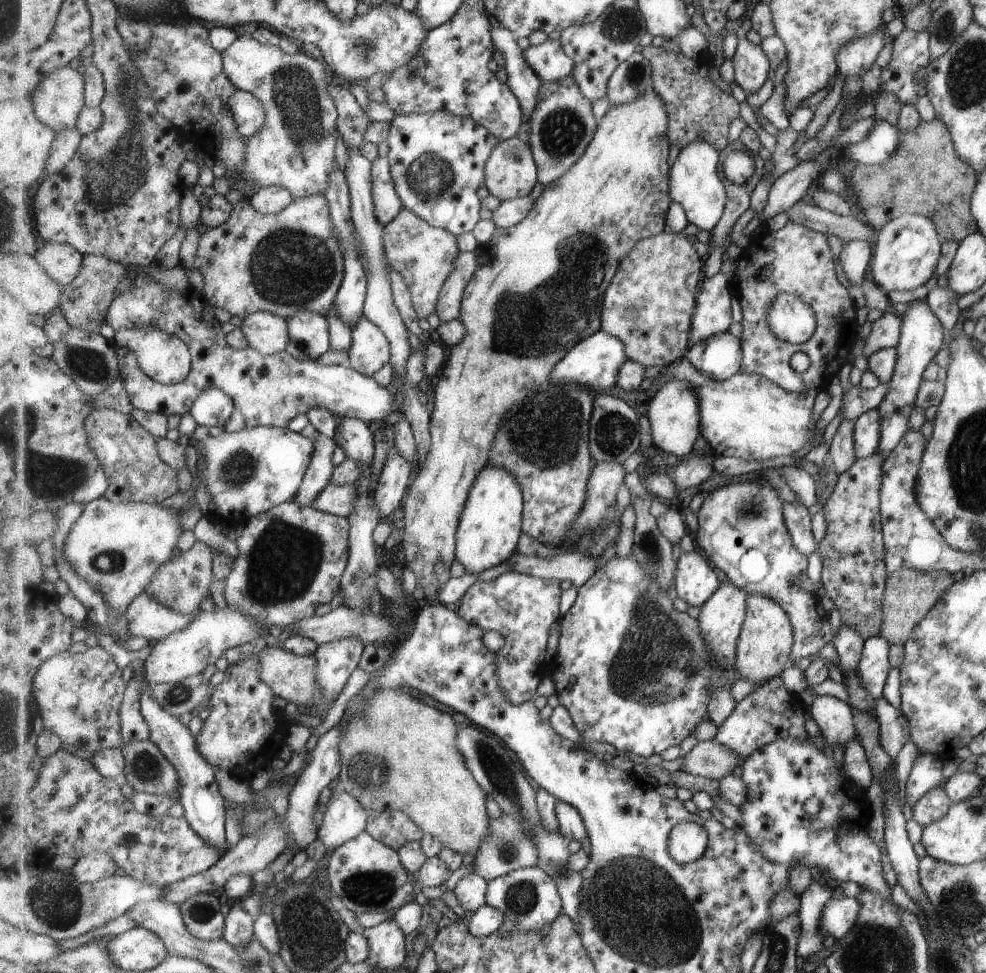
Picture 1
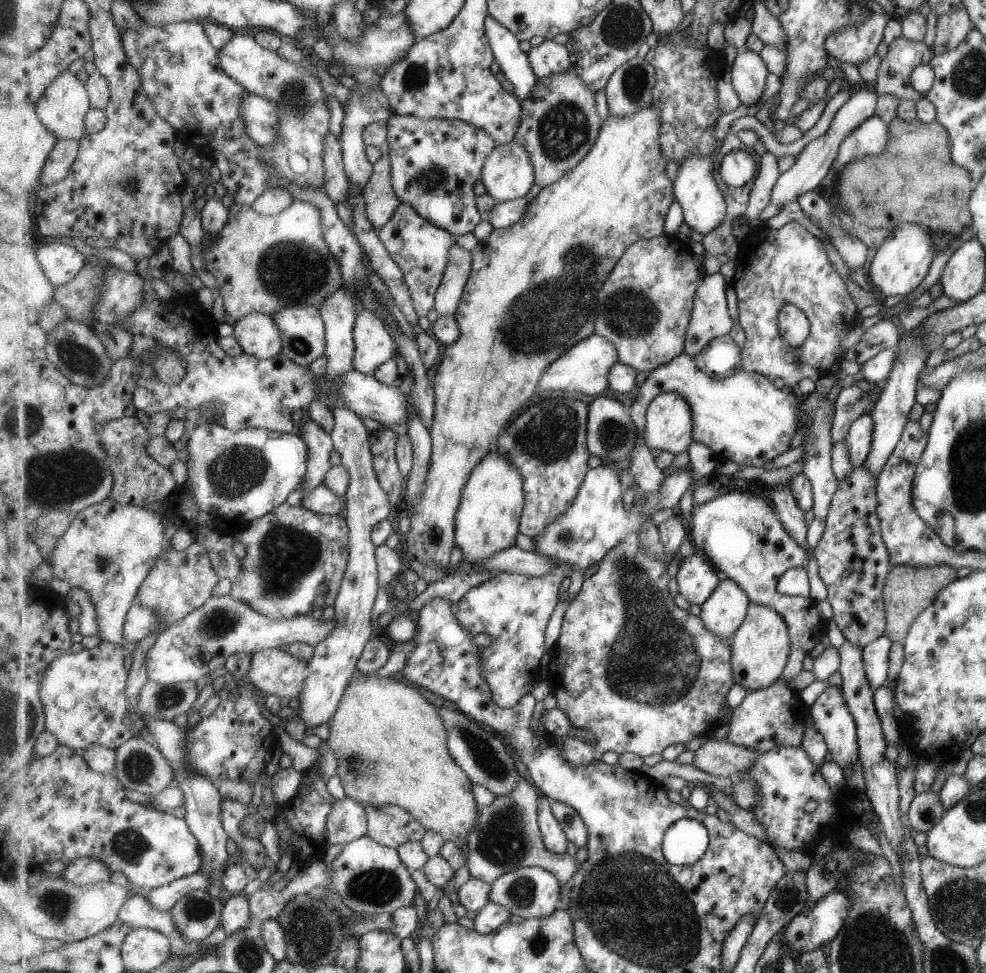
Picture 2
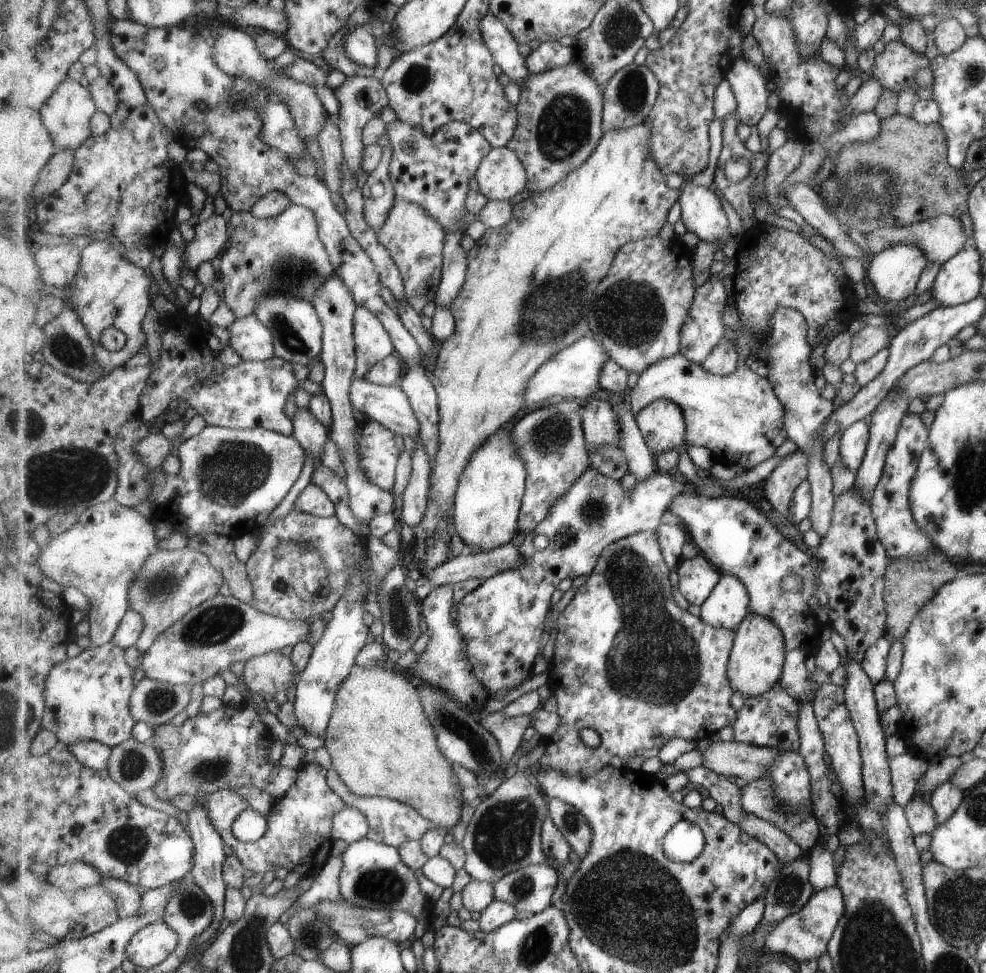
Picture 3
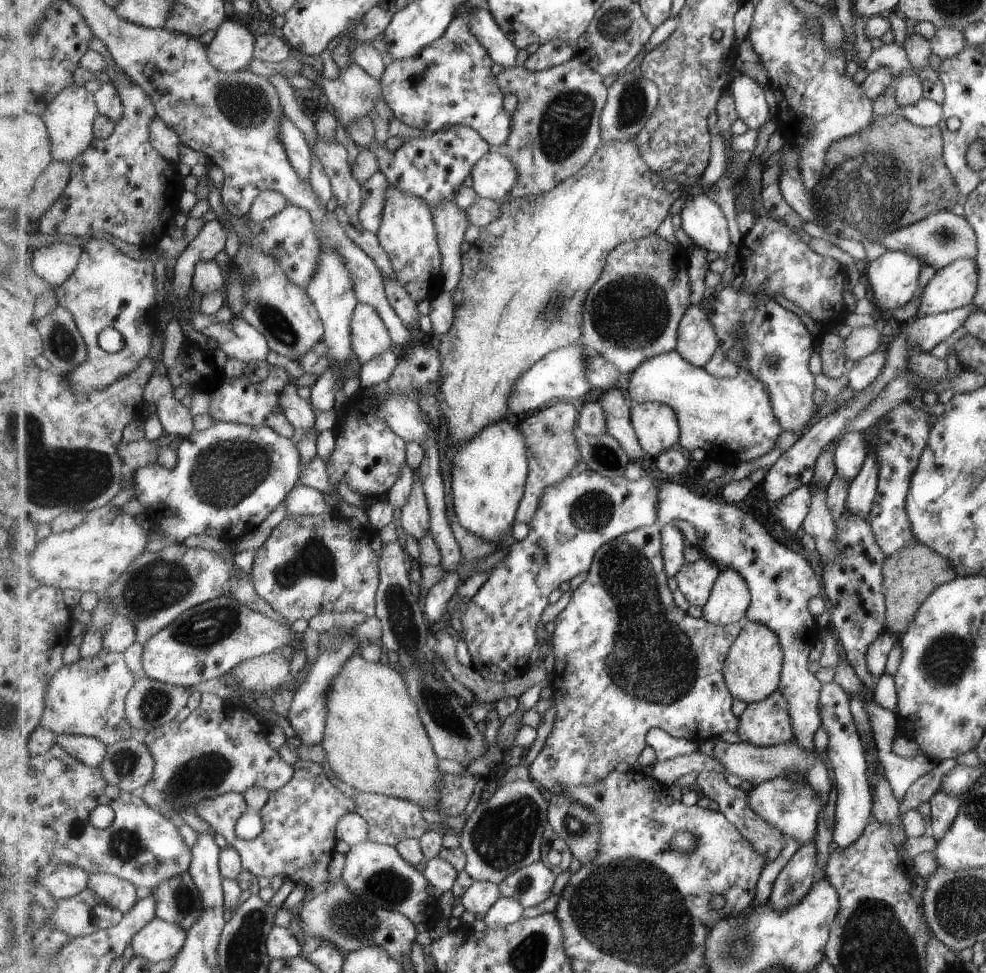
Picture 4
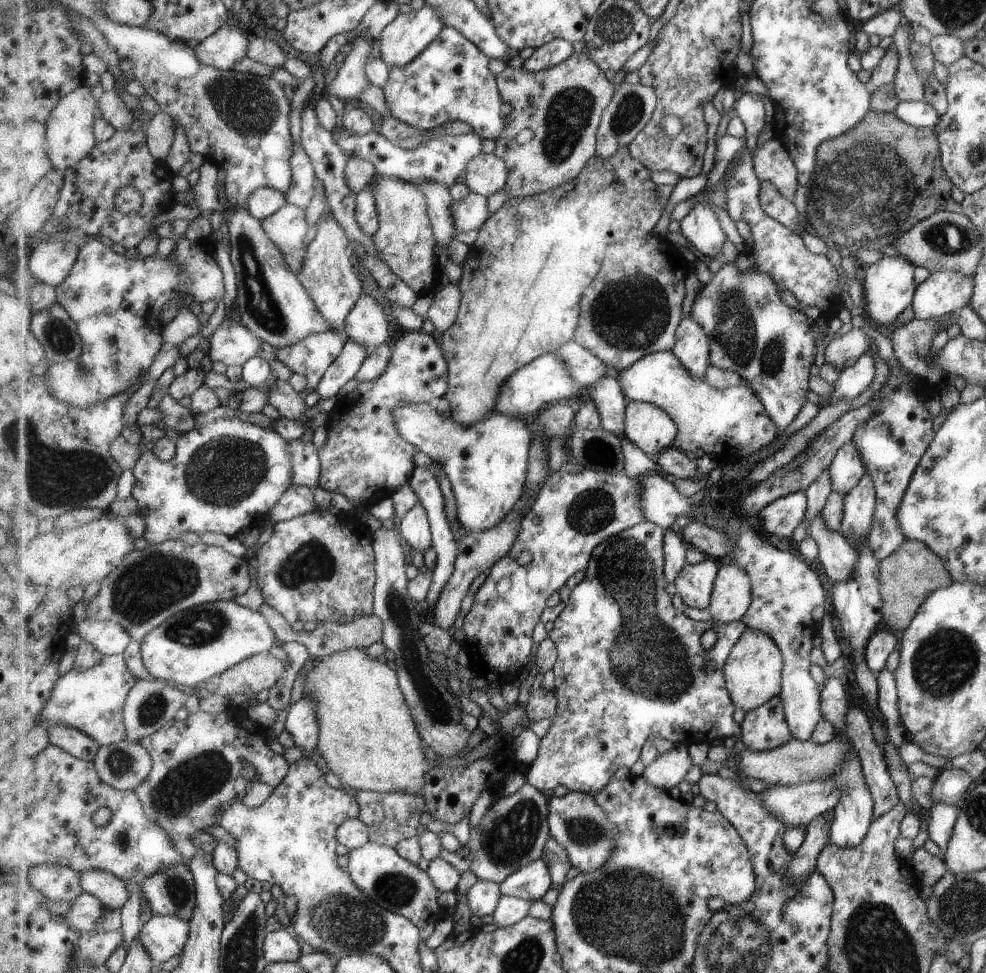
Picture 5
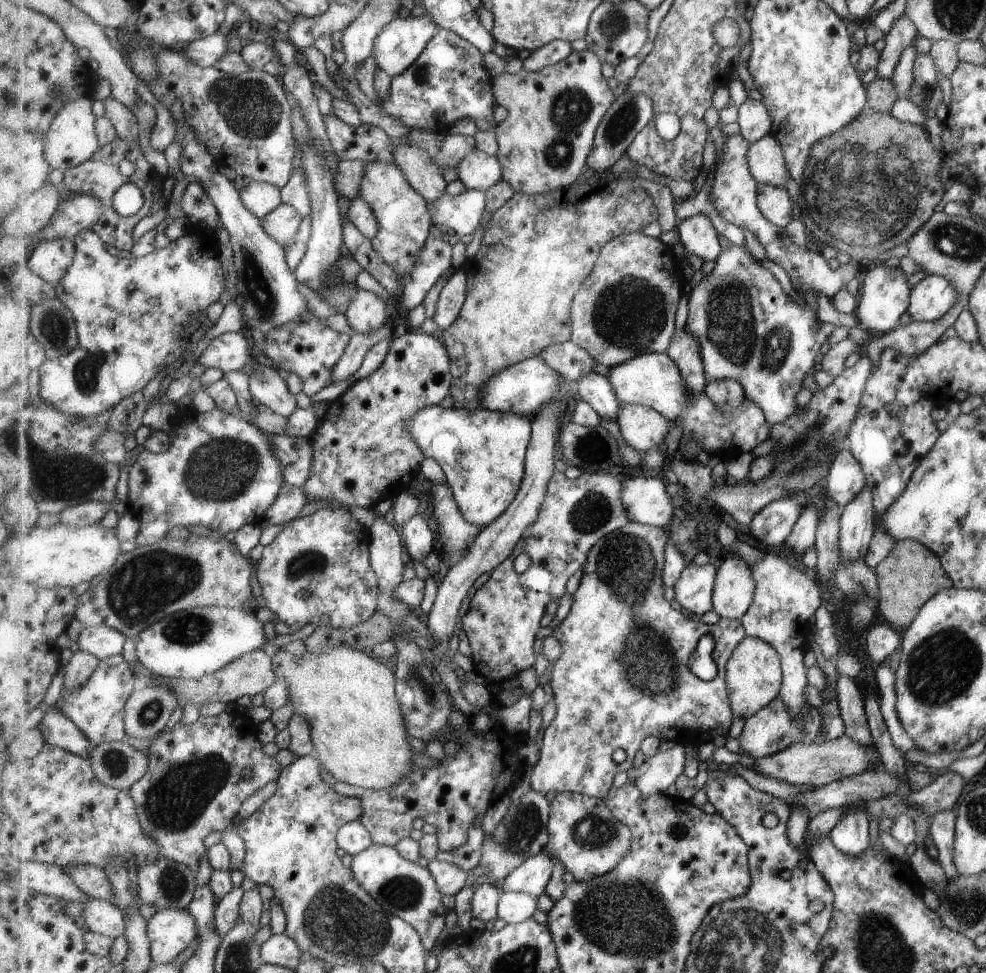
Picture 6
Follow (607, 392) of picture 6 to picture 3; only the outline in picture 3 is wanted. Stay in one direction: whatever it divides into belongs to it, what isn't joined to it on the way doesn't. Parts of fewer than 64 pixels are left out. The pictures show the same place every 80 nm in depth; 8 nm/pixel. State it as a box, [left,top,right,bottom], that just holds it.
[615,400,657,481]

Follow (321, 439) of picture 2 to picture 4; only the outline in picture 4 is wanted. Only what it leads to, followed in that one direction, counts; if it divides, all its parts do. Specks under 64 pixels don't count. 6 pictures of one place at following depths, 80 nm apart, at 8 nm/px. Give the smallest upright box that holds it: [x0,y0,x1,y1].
[280,382,316,441]

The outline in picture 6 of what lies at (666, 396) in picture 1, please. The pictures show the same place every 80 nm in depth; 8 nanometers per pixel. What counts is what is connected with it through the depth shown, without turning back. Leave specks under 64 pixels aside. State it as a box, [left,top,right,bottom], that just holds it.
[618,404,673,453]

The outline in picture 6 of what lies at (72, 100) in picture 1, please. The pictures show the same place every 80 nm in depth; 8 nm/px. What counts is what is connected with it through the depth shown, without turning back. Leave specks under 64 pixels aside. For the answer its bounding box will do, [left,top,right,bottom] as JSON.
[46,96,102,175]

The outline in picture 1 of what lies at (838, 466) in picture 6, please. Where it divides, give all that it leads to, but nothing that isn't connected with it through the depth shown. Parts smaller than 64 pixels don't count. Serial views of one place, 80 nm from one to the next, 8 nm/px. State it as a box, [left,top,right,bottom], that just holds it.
[852,408,881,459]

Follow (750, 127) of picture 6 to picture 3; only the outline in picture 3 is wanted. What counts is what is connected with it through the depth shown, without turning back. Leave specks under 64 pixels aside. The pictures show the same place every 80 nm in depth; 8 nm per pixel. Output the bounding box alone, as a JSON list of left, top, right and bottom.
[727,58,771,126]

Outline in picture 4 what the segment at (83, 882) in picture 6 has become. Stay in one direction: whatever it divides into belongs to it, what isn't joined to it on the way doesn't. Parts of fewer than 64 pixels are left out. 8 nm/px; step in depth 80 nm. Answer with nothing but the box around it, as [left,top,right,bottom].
[88,873,137,913]

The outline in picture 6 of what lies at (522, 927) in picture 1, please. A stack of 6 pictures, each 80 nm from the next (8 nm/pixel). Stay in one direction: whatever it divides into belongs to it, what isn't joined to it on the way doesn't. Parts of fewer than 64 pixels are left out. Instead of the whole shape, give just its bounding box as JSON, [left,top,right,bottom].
[501,852,555,896]

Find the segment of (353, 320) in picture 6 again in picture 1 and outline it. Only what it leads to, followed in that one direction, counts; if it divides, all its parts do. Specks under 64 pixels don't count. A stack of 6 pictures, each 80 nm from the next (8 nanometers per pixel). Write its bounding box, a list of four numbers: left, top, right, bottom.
[347,315,392,377]

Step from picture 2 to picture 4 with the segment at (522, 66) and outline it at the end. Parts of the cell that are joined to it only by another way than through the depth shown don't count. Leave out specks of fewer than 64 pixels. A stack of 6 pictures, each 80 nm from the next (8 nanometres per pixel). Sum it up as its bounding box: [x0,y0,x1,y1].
[455,3,519,69]

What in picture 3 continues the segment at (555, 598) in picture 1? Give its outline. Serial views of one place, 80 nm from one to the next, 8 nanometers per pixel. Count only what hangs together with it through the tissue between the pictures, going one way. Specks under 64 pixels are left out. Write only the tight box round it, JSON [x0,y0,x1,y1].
[456,466,683,698]

